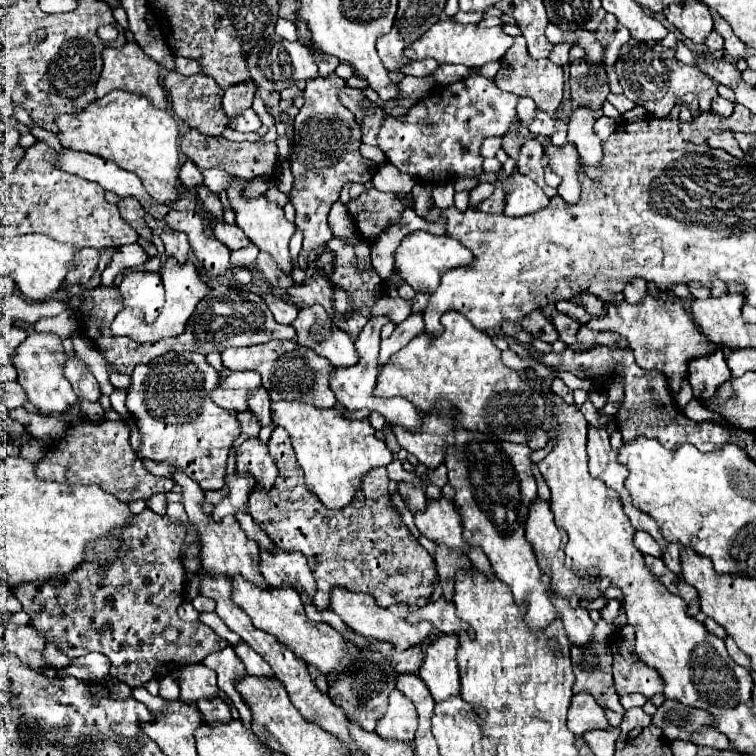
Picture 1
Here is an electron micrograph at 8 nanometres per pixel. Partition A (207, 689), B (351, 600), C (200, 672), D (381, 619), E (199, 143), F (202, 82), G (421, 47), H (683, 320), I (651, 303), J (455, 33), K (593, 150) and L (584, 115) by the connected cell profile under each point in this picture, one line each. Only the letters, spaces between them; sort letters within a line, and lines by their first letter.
A C
B D
E
F
G J
H I
K L

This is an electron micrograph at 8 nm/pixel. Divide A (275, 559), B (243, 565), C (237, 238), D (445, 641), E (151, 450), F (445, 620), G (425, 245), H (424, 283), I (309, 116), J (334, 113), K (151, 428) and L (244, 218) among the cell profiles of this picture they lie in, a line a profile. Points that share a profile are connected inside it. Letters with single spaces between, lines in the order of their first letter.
A
B
C
D
E K
F
G H
I J
L

